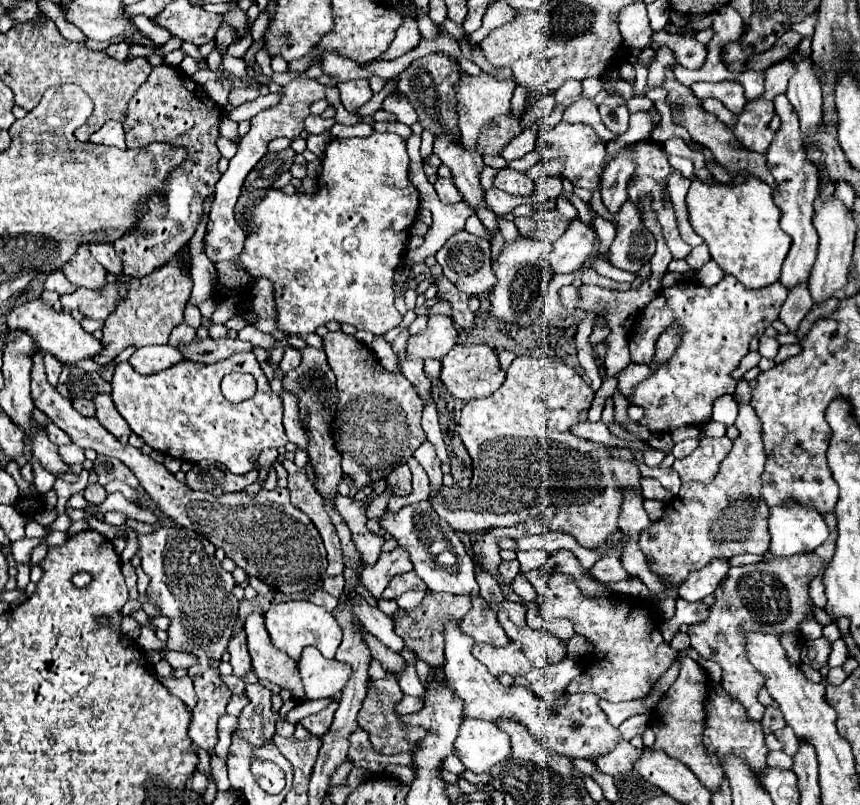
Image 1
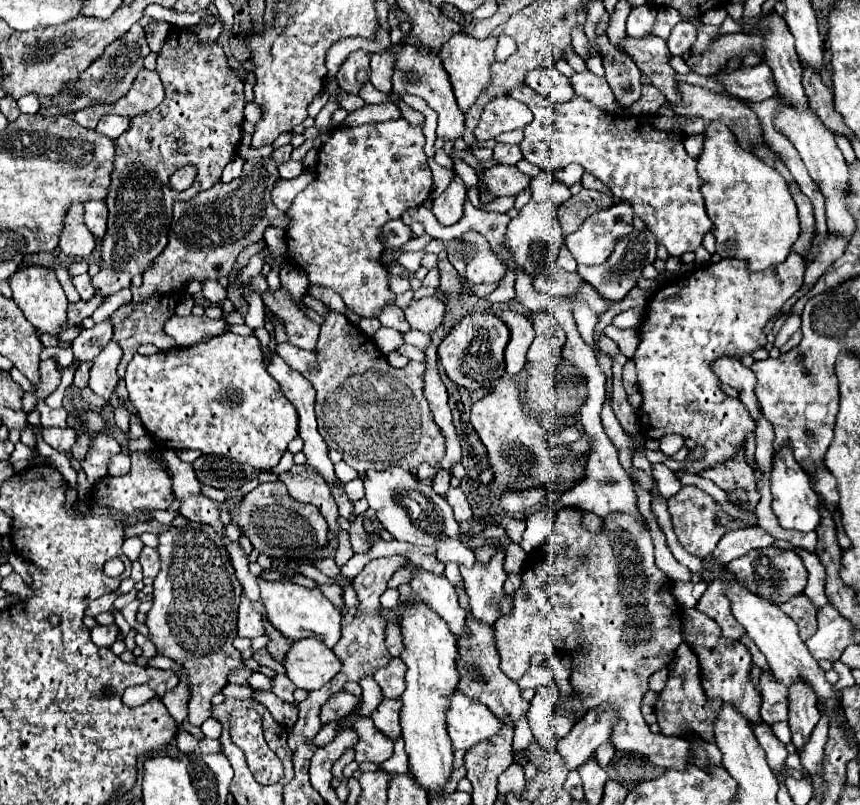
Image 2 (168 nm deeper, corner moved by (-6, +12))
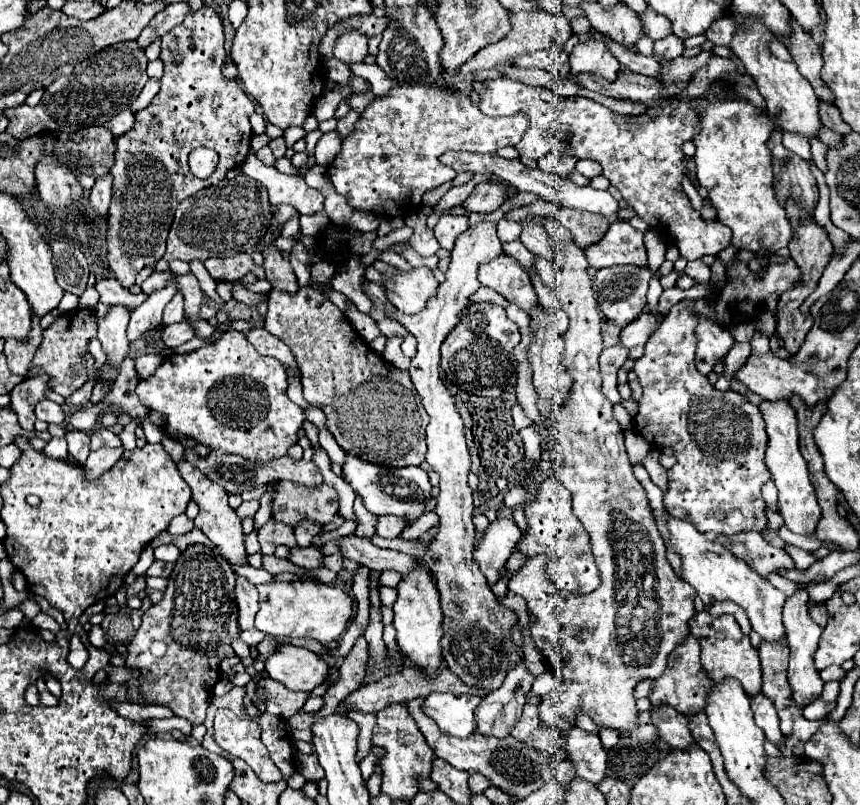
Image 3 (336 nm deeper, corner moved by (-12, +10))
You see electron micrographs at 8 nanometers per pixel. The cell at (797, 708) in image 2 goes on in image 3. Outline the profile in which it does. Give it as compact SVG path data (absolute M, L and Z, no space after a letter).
M797 592L791 598L787 598L785 610L783 610L783 622L785 622L785 630L787 630L787 642L791 648L791 658L789 658L789 670L787 670L787 678L789 678L789 686L791 686L791 698L795 700L797 708L805 708L807 704L815 702L821 698L823 692L823 680L817 672L817 668L813 666L813 654L817 652L817 644L821 638L823 628L819 628L807 614L807 594L805 592Z

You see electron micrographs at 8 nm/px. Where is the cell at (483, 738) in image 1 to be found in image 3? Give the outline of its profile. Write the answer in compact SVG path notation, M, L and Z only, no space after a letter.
M433 692L425 698L423 710L429 714L437 726L451 736L457 738L469 738L477 732L477 722L475 722L475 708L479 706L481 696L475 694L449 694L449 692Z

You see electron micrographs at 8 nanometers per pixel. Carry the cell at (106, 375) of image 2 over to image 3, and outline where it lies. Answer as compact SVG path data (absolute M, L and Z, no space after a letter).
M111 306L111 312L99 322L99 340L107 354L107 366L119 368L129 354L131 342L127 340L129 312L123 306Z

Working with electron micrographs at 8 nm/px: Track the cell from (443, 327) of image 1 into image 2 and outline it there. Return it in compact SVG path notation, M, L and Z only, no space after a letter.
M429 296L429 298L411 300L403 312L413 330L421 330L421 332L429 334L443 324L445 304L439 298Z

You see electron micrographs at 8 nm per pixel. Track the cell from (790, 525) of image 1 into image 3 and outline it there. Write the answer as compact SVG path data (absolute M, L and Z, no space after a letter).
M763 402L761 412L767 424L769 434L769 448L767 448L767 466L771 470L773 482L779 490L779 514L785 520L785 526L795 534L813 534L817 518L821 516L819 504L815 498L815 488L809 480L807 462L799 452L799 438L797 438L797 418L795 410L789 402Z

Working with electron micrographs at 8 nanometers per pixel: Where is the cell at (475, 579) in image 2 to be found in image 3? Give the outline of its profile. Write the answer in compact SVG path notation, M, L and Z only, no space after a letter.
M505 518L491 522L491 526L485 530L485 538L473 552L473 558L479 564L491 588L499 582L501 570L509 560L511 550L519 542L519 538L521 530L517 528L517 524Z

